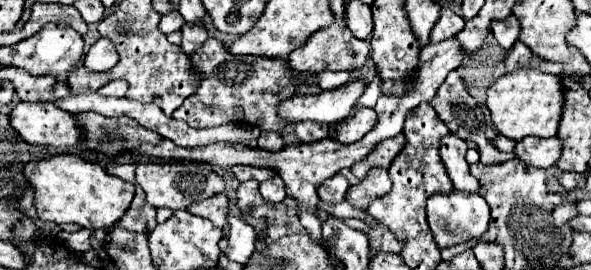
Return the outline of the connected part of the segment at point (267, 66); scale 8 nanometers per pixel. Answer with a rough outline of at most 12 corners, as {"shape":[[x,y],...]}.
{"shape":[[191,54],[199,86],[173,118],[281,132],[277,104],[317,94],[287,60],[233,56]]}

